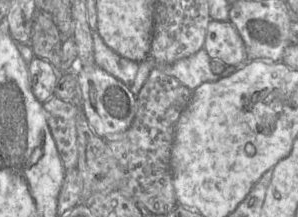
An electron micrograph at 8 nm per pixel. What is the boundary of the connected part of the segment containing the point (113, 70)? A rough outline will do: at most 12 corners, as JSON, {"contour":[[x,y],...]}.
{"contour":[[92,32],[95,65],[130,86],[139,63]]}

